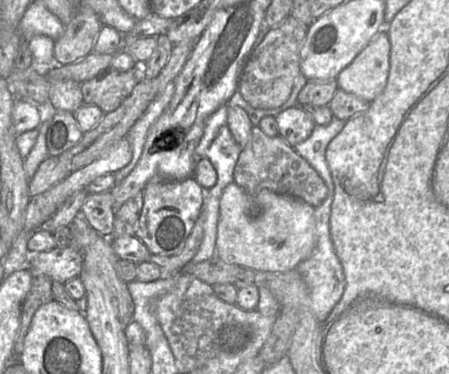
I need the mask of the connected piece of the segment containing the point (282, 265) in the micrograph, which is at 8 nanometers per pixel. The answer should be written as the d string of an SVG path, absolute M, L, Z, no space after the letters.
M233 182L225 187L220 200L216 257L258 272L295 270L315 248L314 211L299 198L266 189L248 194Z

